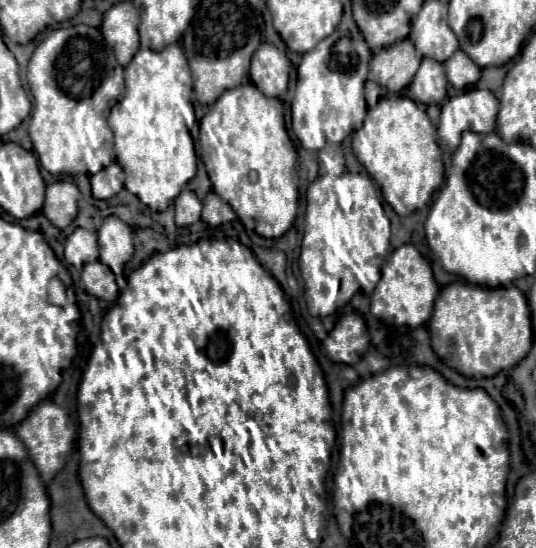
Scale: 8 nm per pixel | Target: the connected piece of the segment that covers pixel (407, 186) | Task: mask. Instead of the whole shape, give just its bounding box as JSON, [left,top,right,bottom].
[352,97,444,215]

